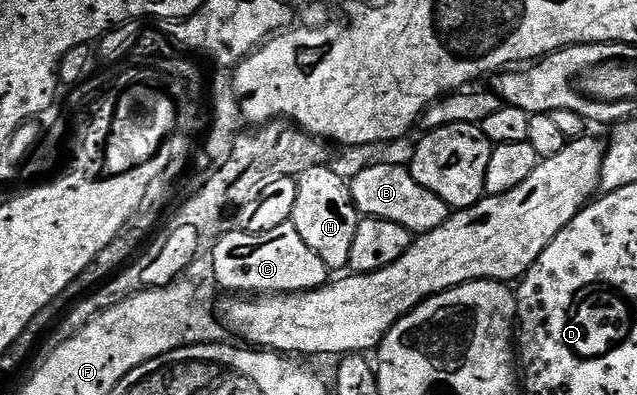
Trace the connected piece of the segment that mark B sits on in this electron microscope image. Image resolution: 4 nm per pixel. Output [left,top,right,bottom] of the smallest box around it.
[350,162,451,236]

